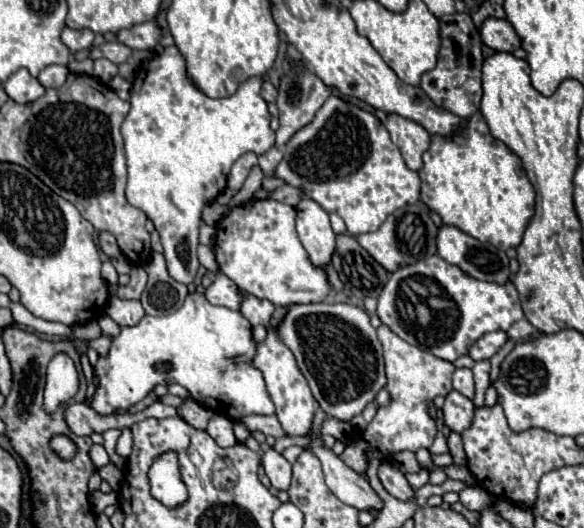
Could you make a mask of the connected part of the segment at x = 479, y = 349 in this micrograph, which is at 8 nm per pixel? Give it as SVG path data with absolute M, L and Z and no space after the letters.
M492 331L492 333L486 333L484 337L480 337L480 339L470 347L470 357L472 357L474 361L490 359L506 341L508 341L506 331Z

